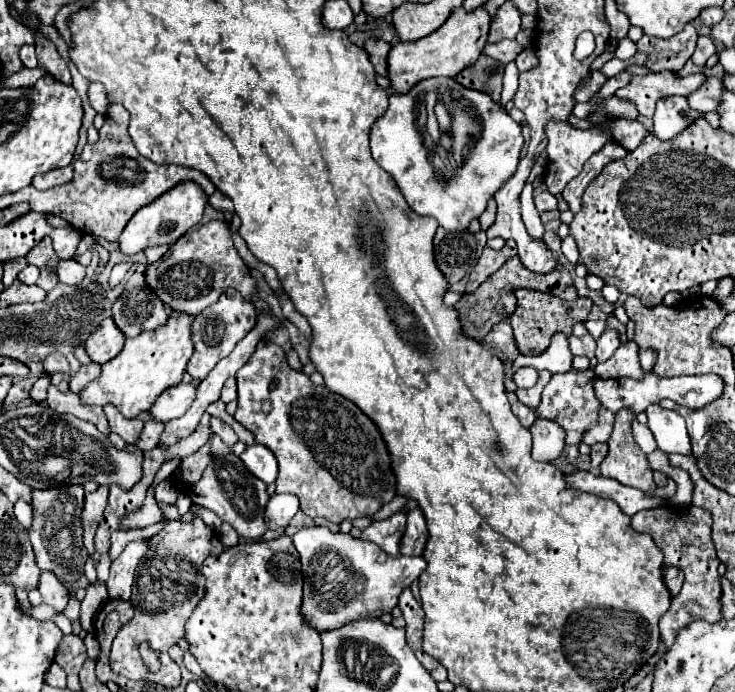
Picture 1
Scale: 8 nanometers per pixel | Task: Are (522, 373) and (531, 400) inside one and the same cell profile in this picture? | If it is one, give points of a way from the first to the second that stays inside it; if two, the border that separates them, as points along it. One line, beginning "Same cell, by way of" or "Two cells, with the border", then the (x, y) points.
Two cells, with the border (518, 389), (533, 388), (533, 386), (535, 386), (535, 384), (537, 384), (537, 382), (540, 380), (540, 371)

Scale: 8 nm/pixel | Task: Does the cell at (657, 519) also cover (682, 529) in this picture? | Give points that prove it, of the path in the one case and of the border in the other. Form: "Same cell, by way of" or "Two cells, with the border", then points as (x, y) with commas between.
Same cell, by way of (672, 515)

